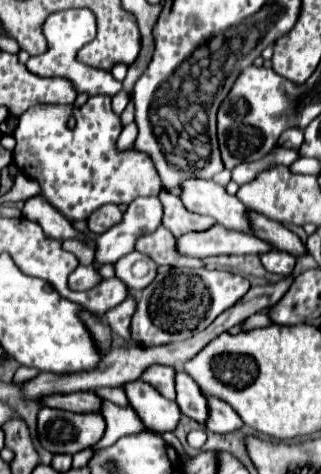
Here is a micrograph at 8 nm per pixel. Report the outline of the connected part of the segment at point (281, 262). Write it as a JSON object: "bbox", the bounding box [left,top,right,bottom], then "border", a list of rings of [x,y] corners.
{"bbox":[261,250,295,276],"border":[[[271,250],[271,252],[267,252],[267,254],[263,254],[263,256],[261,256],[261,264],[263,264],[269,272],[275,272],[275,274],[287,276],[289,272],[293,272],[295,256],[293,256],[293,254],[289,254],[289,252]]]}

